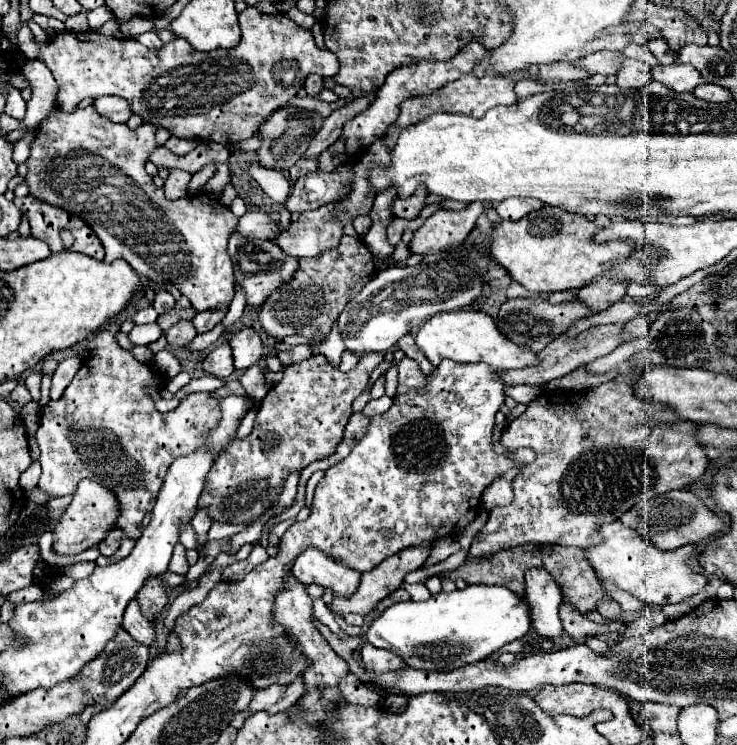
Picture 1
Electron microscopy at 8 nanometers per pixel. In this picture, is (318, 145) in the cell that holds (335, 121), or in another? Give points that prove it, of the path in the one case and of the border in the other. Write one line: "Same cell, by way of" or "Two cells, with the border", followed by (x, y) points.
Same cell, by way of (326, 132)

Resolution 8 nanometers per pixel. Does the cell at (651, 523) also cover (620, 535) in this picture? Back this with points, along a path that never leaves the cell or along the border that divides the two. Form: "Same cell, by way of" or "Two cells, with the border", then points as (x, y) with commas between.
Two cells, with the border (619, 520), (627, 527), (639, 531), (641, 535), (644, 535), (644, 538), (649, 538), (662, 550), (678, 549), (690, 544), (698, 546)

